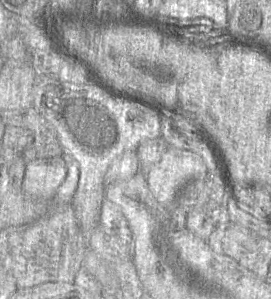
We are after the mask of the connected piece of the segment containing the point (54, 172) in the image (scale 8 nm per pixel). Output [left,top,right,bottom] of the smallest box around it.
[23,157,67,201]

